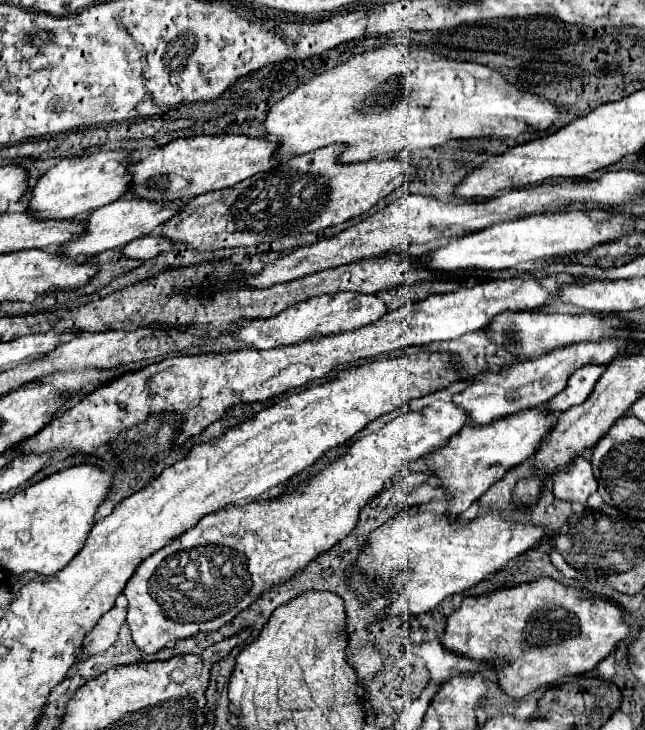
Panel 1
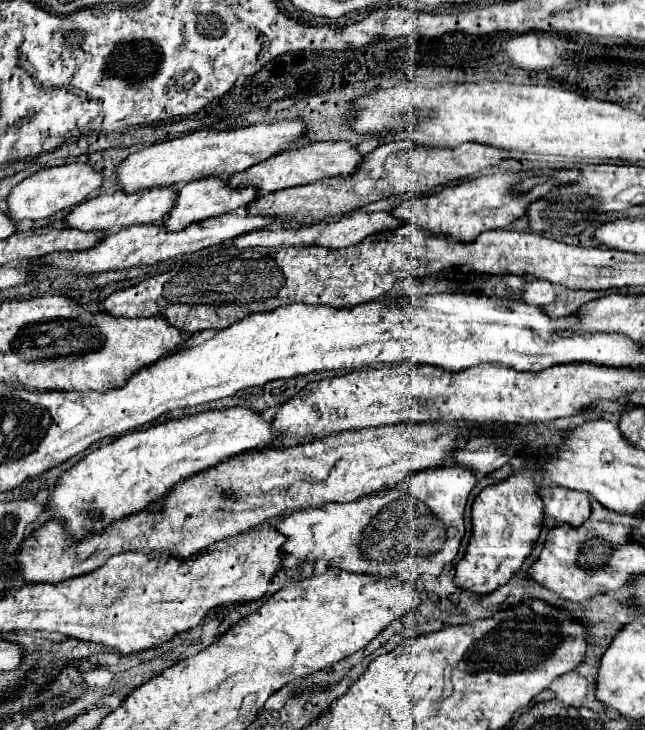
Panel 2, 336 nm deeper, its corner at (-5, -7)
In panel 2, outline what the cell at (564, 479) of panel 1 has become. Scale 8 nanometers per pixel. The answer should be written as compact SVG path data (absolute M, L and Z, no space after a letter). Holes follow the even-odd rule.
M544 486L538 490L538 496L544 502L544 514L560 524L580 526L590 518L590 496L566 490L562 486Z

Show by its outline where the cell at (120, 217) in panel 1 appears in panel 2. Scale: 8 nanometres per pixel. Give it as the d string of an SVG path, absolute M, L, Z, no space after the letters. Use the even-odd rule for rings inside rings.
M224 178L194 180L194 182L188 182L180 190L180 194L178 194L178 206L170 212L170 218L164 222L164 226L168 230L182 230L182 226L188 226L190 222L200 222L204 218L214 218L218 214L226 214L226 212L234 212L234 210L246 208L256 198L258 198L258 190L252 188L252 186L232 188L228 184L228 180L224 180Z

